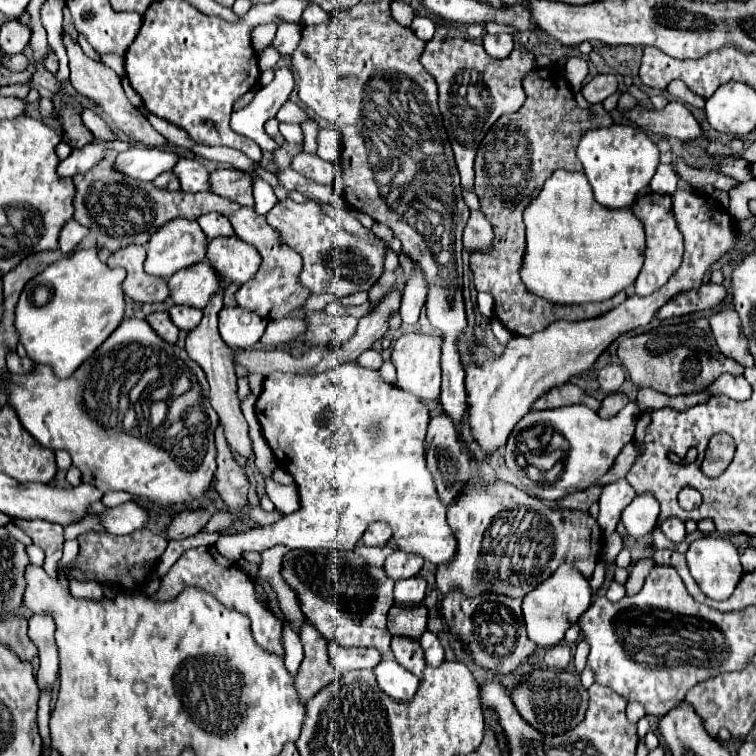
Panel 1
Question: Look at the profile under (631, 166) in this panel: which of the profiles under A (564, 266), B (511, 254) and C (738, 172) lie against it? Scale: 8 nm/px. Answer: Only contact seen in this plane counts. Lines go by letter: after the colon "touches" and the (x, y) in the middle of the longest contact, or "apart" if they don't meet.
A: touches (595, 196)
B: touches (581, 138)
C: apart

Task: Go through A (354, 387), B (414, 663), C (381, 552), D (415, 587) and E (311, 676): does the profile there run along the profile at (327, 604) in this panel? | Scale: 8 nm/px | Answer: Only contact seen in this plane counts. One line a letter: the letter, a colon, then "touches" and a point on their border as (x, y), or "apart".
A: touches (321, 548)
B: touches (390, 645)
C: touches (365, 560)
D: touches (393, 593)
E: touches (316, 628)

